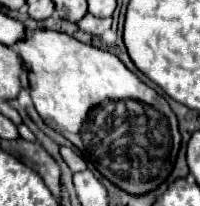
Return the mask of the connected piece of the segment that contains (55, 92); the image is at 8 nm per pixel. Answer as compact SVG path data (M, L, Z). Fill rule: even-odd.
M38 30L36 34L30 34L26 42L16 44L16 50L20 58L30 66L30 96L38 114L46 126L68 138L76 148L82 148L84 122L96 108L102 108L108 102L126 100L156 106L158 94L148 88L136 74L132 74L114 54L82 44L68 34Z

